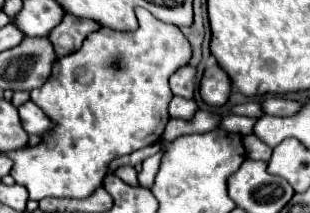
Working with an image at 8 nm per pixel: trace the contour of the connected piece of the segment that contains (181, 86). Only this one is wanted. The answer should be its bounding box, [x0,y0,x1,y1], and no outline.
[171,65,195,99]

